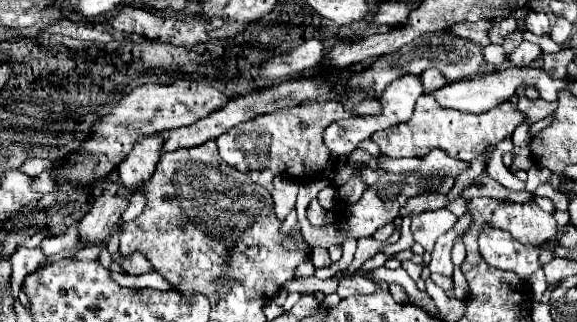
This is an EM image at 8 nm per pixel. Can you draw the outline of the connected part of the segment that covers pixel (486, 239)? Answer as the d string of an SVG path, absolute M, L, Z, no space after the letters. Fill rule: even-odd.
M485 229L479 235L479 249L489 265L503 271L511 269L519 273L519 277L523 277L525 281L529 281L533 271L539 269L541 247L523 245L515 241L509 233L503 233L499 229Z

